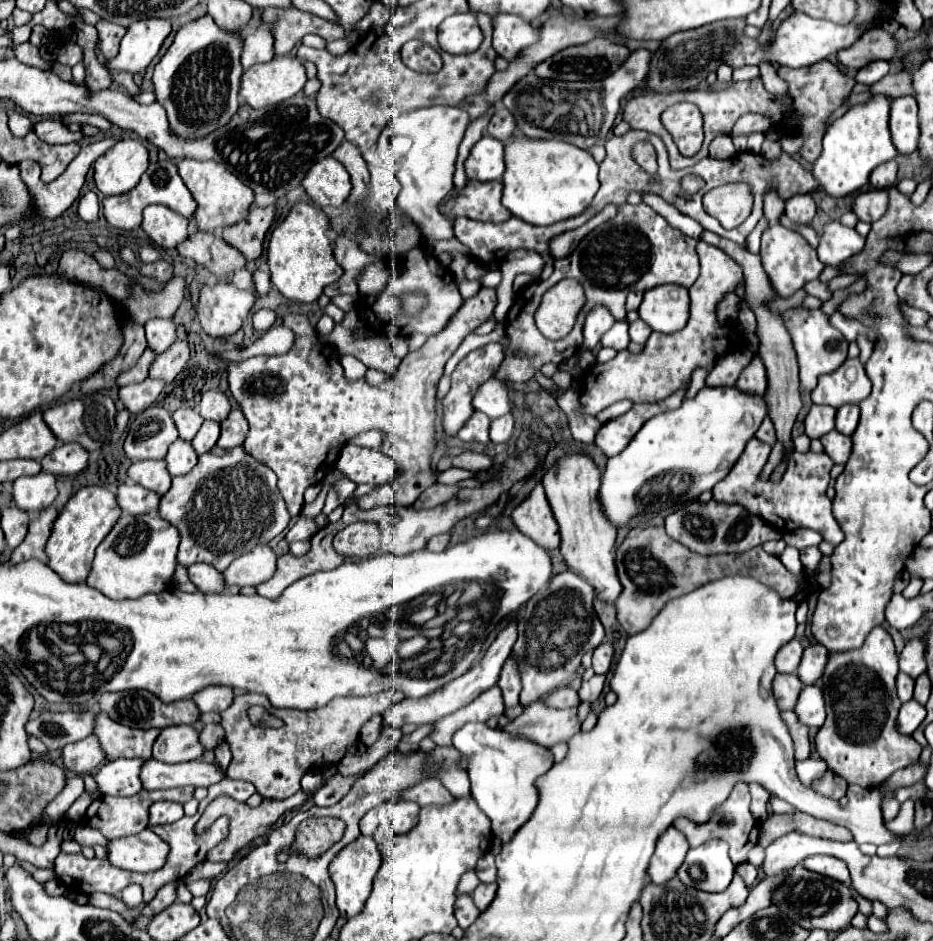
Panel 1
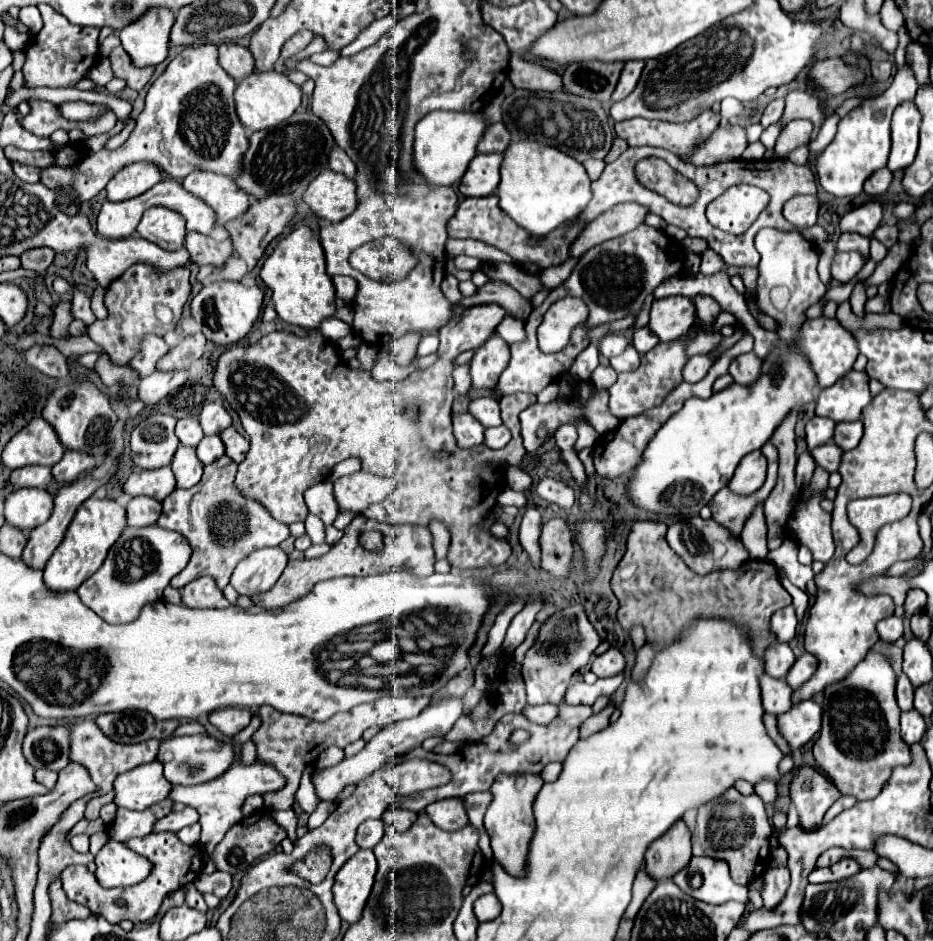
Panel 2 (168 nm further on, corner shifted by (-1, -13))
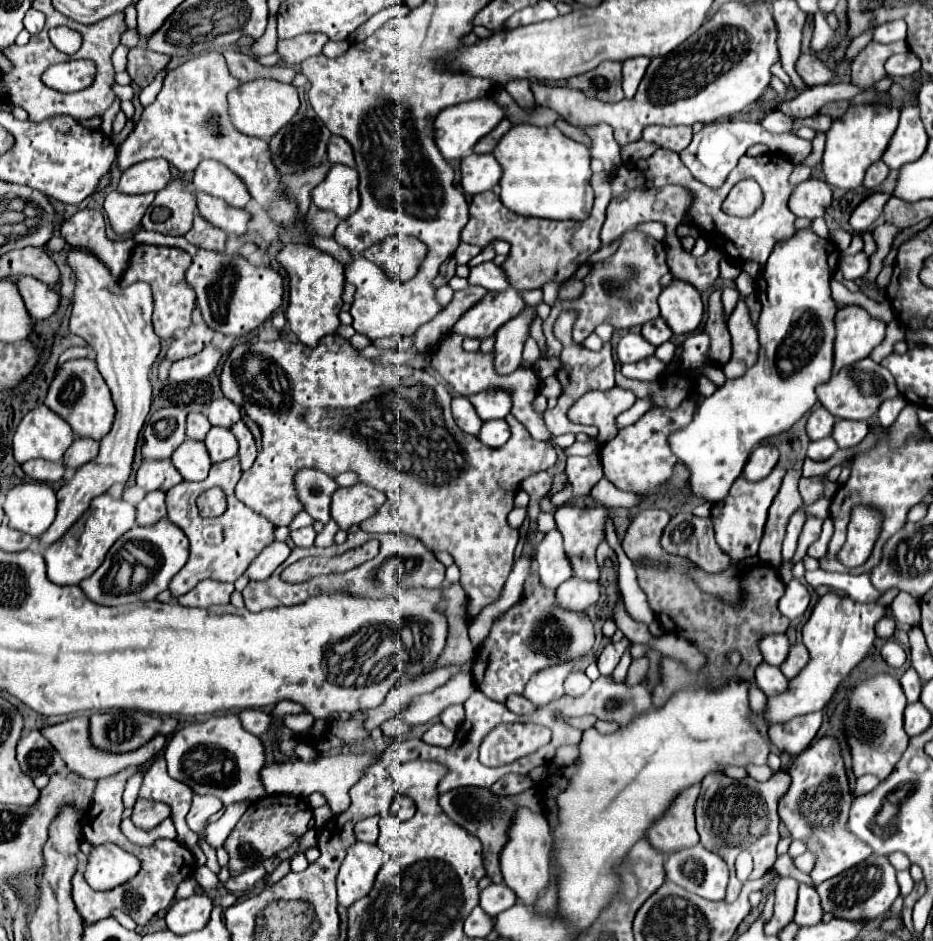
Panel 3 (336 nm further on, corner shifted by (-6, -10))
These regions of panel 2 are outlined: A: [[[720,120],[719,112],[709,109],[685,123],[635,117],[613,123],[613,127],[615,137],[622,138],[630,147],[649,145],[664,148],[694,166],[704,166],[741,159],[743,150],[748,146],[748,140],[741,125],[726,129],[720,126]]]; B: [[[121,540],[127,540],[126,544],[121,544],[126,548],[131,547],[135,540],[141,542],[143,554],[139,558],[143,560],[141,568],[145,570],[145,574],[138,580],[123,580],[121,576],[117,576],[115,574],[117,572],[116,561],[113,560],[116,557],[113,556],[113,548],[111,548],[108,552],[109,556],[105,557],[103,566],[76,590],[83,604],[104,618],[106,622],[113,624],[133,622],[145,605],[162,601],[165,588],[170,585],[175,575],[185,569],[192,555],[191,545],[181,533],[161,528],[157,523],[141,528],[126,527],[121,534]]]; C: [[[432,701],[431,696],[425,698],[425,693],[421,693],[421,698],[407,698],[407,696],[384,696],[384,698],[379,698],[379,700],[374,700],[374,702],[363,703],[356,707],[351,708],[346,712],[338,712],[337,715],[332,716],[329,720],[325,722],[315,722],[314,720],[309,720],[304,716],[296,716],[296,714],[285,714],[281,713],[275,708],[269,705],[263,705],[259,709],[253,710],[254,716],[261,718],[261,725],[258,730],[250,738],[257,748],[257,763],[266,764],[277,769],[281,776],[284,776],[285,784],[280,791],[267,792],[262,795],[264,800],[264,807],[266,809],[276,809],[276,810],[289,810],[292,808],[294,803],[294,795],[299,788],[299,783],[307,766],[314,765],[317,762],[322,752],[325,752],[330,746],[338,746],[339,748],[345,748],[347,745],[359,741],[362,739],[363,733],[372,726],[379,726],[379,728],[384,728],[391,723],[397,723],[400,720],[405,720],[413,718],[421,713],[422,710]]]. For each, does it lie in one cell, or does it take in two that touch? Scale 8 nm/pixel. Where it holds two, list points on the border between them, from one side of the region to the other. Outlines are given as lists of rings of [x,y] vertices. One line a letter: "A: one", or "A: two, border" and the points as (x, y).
A: two, border (719, 125), (687, 157), (687, 160)
B: one
C: one

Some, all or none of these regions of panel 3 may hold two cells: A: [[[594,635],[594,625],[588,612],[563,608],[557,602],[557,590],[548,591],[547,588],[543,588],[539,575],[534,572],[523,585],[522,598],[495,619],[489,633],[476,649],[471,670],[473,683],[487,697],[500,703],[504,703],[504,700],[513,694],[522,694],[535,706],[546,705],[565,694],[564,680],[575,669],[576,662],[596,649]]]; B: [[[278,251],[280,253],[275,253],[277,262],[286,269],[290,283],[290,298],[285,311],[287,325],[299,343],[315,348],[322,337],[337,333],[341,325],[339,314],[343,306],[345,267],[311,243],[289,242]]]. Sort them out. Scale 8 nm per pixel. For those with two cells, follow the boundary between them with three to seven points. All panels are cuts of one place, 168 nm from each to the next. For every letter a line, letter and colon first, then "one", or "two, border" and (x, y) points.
A: two, border (575, 663), (565, 661), (539, 670), (527, 681), (520, 693)
B: one

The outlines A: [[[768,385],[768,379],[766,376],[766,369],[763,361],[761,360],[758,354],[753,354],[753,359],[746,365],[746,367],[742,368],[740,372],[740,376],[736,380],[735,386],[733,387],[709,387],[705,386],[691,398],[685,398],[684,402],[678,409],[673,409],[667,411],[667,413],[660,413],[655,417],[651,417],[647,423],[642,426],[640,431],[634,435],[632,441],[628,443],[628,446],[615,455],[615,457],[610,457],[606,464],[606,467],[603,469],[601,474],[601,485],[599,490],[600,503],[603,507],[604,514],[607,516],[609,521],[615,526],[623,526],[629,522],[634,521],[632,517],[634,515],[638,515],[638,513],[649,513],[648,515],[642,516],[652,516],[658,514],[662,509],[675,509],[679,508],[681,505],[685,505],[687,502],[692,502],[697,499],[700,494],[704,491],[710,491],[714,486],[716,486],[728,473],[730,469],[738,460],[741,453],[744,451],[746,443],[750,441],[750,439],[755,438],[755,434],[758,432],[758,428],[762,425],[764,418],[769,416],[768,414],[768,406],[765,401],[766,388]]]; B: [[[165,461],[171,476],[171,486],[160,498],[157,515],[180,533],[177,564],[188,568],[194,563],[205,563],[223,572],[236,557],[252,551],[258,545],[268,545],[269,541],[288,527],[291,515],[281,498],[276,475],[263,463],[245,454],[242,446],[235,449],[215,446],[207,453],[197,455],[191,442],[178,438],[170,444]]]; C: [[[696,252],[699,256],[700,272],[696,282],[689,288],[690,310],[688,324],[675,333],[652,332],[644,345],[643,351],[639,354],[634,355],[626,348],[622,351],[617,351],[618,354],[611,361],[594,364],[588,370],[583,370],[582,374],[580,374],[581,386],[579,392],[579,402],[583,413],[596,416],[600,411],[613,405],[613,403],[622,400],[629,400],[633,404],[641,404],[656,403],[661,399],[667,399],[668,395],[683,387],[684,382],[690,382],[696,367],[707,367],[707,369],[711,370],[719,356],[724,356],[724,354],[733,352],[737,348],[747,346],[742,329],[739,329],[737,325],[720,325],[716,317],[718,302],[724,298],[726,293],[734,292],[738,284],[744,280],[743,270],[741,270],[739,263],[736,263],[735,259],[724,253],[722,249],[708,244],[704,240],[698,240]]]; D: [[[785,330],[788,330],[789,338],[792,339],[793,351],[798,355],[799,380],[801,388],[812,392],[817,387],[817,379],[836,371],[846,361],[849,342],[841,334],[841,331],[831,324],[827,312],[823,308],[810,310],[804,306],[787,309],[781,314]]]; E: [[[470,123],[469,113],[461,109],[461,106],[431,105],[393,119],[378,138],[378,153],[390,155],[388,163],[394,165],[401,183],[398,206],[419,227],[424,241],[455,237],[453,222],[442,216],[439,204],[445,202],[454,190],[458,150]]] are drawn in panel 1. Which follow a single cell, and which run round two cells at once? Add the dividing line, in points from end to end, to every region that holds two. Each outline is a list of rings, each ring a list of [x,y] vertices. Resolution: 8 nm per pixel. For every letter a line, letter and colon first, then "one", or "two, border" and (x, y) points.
A: two, border (734, 386), (746, 392), (760, 394), (763, 397)
B: two, border (199, 455), (195, 464), (188, 472), (171, 478)
C: one
D: one
E: one

